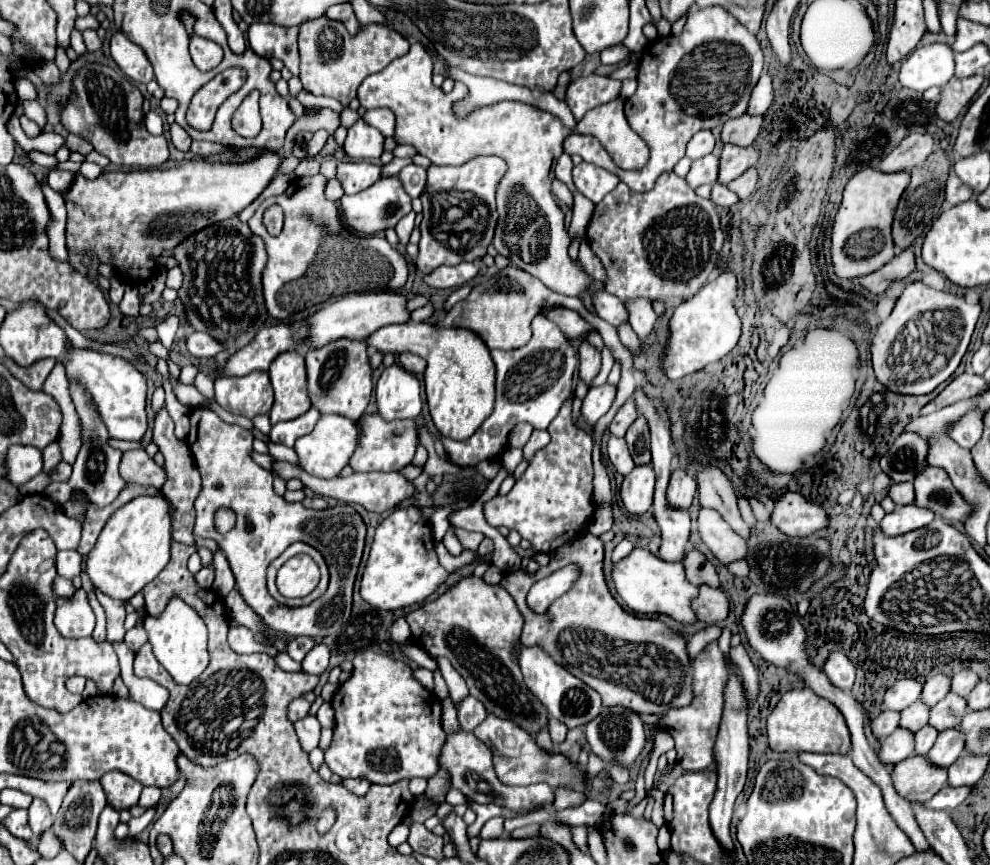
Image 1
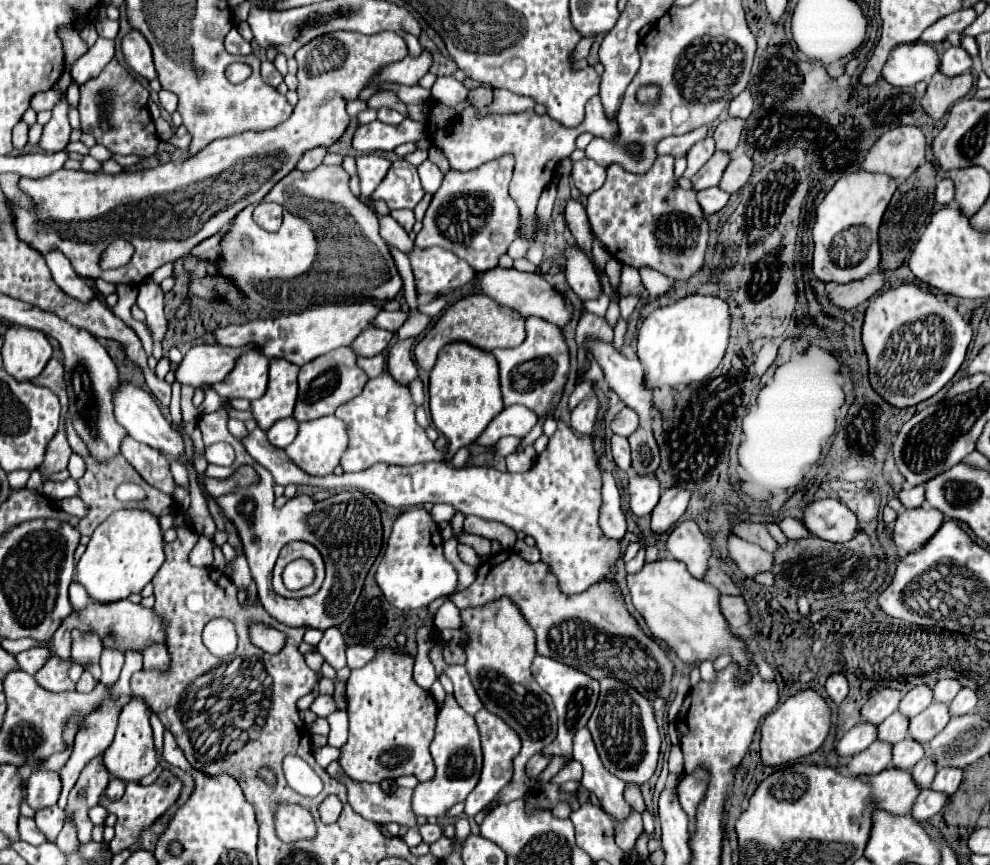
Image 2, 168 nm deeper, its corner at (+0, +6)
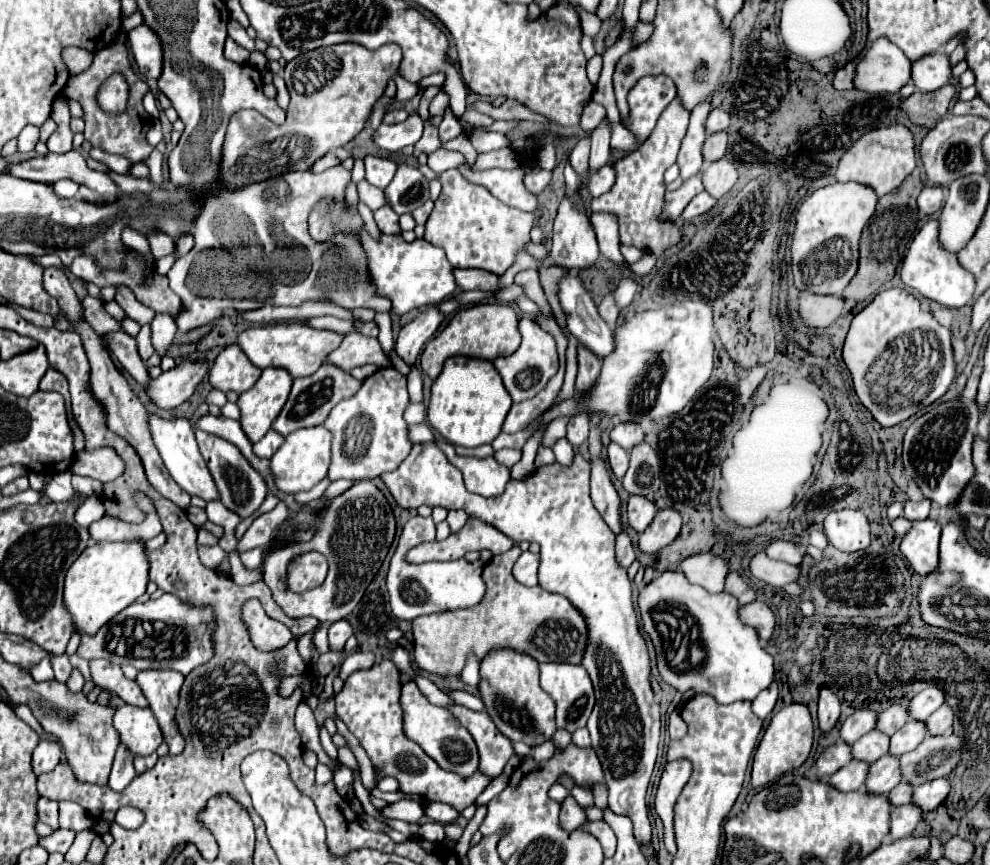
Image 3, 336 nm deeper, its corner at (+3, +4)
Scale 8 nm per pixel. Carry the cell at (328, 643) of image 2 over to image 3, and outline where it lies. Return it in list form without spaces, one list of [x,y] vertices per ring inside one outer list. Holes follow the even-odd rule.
[[[340,619],[340,621],[332,623],[332,625],[328,627],[330,649],[332,649],[332,651],[340,651],[352,633],[354,633],[354,631],[352,631],[352,625],[350,625],[348,619]]]

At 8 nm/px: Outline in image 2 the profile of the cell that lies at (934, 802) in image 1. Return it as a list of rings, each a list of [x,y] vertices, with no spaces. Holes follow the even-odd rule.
[[[923,789],[913,805],[913,811],[911,815],[917,819],[917,821],[923,821],[923,819],[931,819],[935,813],[939,813],[943,809],[943,805],[949,801],[949,795],[945,793],[939,793],[939,791],[933,791],[933,789]]]

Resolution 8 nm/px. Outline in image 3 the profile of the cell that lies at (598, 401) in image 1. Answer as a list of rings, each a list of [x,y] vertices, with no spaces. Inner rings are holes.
[[[576,415],[576,419],[568,421],[566,439],[572,447],[580,447],[588,439],[588,433],[590,433],[590,423],[586,415]]]

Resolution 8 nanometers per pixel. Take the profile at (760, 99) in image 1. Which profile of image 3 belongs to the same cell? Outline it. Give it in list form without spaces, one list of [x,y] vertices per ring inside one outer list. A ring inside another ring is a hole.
[[[716,107],[710,111],[708,119],[706,119],[706,133],[712,135],[712,133],[718,133],[718,131],[724,131],[730,123],[730,115],[728,111],[724,111],[722,107]]]

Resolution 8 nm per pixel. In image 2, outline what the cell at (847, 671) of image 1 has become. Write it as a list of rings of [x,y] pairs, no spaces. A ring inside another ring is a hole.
[[[833,673],[833,675],[829,675],[825,689],[827,689],[829,697],[831,697],[835,703],[841,703],[841,701],[847,697],[847,691],[849,691],[847,677],[845,677],[843,673]]]

